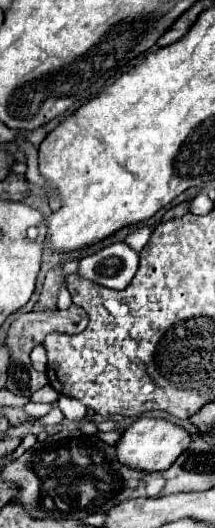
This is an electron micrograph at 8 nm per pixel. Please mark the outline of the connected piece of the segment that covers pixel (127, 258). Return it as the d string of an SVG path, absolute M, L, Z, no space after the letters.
M111 243L97 253L83 257L79 275L109 289L125 289L135 277L139 253L127 243Z

